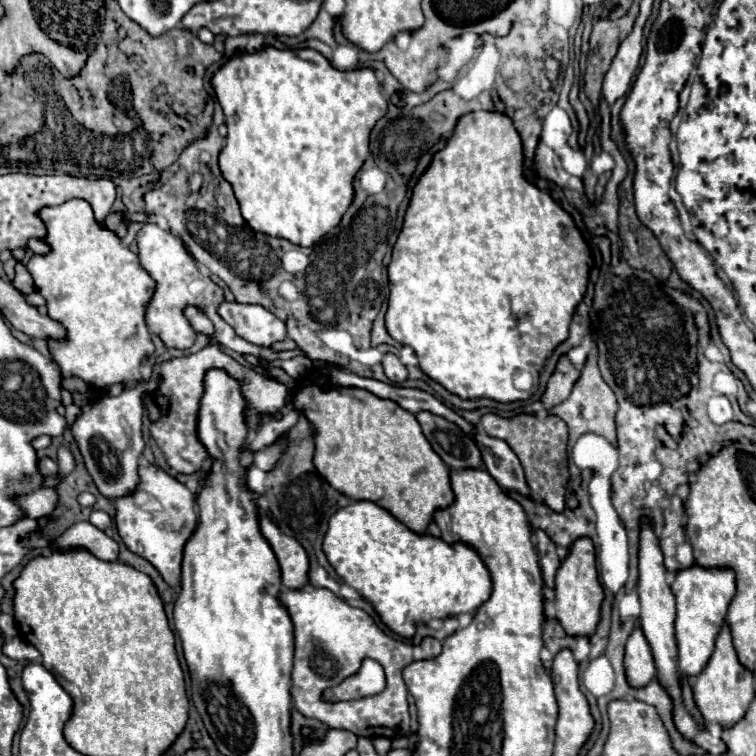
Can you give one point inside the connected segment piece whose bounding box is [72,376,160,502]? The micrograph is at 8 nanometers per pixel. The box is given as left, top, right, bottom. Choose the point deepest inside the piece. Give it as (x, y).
(109, 431)

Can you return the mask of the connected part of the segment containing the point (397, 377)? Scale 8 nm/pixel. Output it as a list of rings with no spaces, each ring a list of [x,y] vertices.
[[[384,354],[384,360],[382,360],[382,366],[384,366],[384,374],[388,376],[390,382],[394,384],[400,384],[408,378],[408,370],[406,366],[398,360],[398,356],[394,354]]]

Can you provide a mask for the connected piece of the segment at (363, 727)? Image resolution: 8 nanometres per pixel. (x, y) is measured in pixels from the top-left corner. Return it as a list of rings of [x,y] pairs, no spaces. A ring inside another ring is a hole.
[[[304,586],[298,590],[280,590],[280,604],[294,624],[294,670],[292,670],[292,702],[306,718],[316,718],[330,728],[350,730],[356,736],[398,738],[410,732],[410,714],[406,700],[406,684],[402,670],[416,660],[432,660],[442,652],[442,642],[436,638],[424,638],[420,644],[396,640],[384,634],[376,622],[360,608],[352,608],[334,592],[318,586]],[[364,656],[378,660],[384,666],[388,688],[376,696],[362,700],[328,704],[322,700],[324,688],[340,684],[344,676],[350,676],[360,666]]]

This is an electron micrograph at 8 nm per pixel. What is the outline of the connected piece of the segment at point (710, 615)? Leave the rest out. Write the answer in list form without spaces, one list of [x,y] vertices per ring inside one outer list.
[[[698,564],[684,568],[676,574],[672,584],[672,594],[676,598],[676,640],[678,640],[678,668],[684,678],[698,676],[708,664],[714,642],[722,624],[726,620],[728,606],[736,594],[736,582],[732,570],[726,568],[700,568]]]

